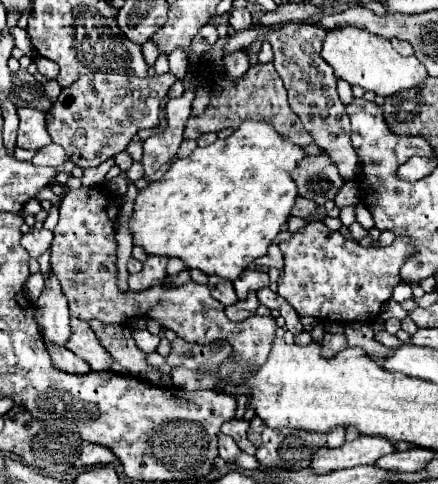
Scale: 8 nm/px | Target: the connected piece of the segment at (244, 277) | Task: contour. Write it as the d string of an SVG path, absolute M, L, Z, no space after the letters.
M244 270L238 278L236 278L236 282L234 282L234 288L236 288L236 294L238 294L238 298L240 300L246 300L246 296L248 296L248 292L250 290L260 290L260 288L264 288L264 286L268 286L268 274L264 272L264 270Z

